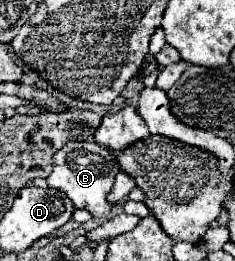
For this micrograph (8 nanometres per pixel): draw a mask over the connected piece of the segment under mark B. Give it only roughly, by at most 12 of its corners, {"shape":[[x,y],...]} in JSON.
{"shape":[[67,141],[47,185],[75,209],[109,215],[119,173],[95,141]]}

